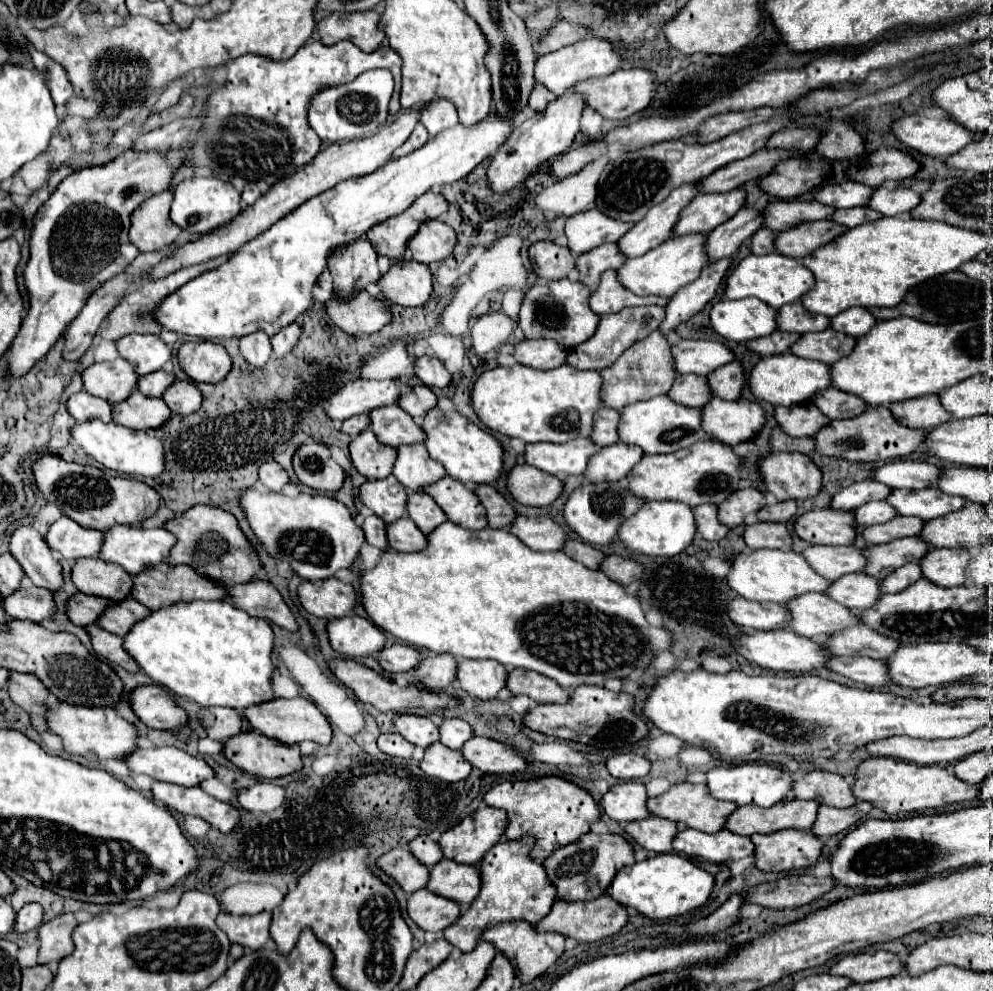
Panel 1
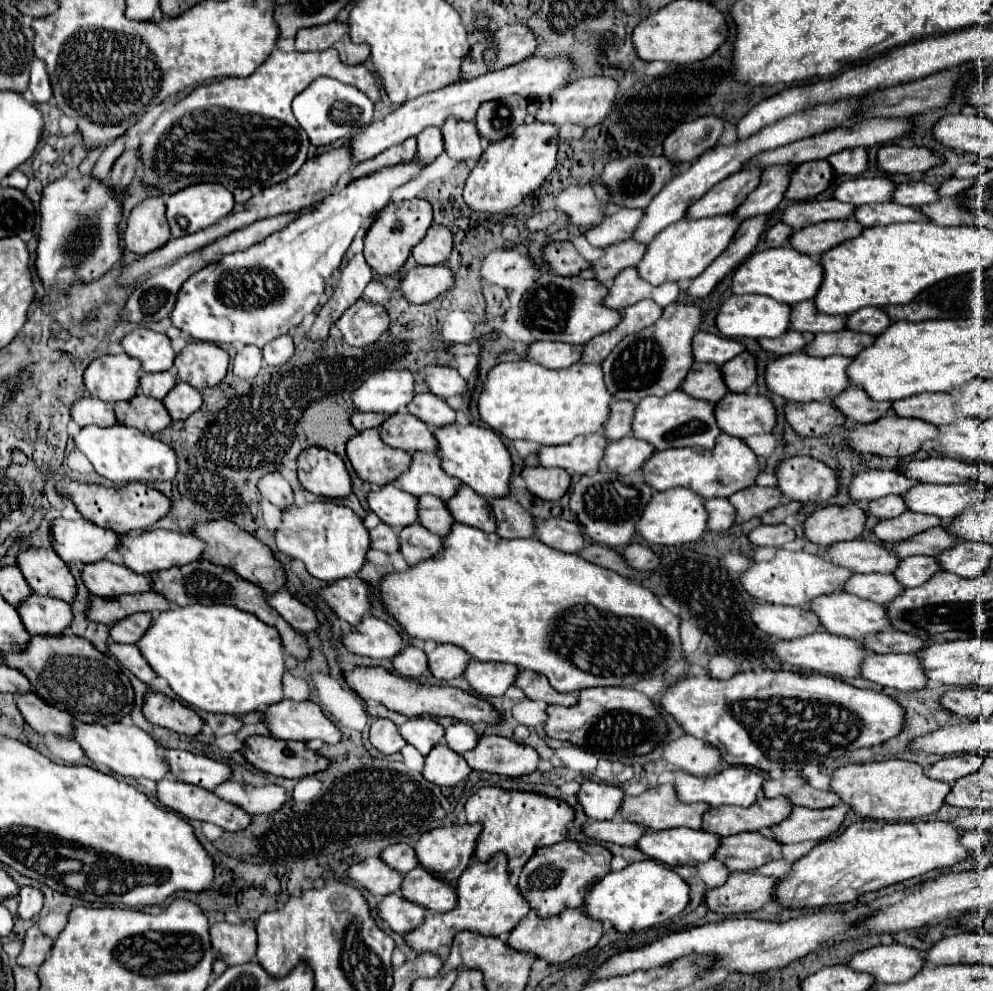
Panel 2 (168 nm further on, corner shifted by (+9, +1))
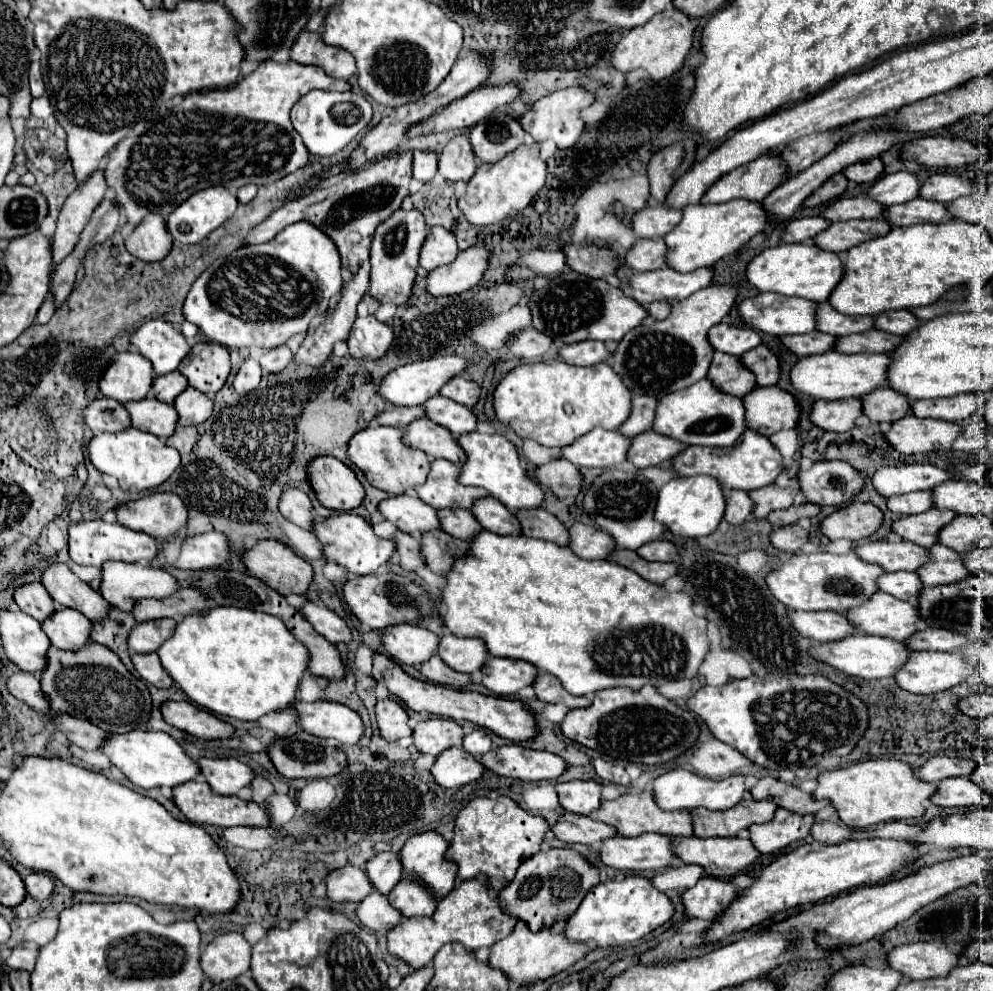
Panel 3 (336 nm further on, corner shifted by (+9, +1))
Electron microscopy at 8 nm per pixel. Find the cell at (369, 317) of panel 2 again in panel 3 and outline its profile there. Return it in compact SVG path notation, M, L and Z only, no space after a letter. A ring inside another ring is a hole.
M376 317L356 319L348 337L350 355L356 359L382 359L394 341L390 325L380 323Z

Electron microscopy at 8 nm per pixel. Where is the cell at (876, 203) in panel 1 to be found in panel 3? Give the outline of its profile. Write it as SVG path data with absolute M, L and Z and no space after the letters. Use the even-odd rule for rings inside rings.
M932 175L924 181L920 189L920 197L932 199L932 201L944 201L950 203L952 199L958 199L962 195L968 195L974 183L970 179L962 179L958 175Z

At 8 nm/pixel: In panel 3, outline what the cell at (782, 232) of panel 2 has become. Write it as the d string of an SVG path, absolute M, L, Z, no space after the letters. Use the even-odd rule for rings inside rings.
M804 217L804 219L792 219L788 221L786 229L782 231L784 243L798 243L798 241L812 241L814 235L828 229L830 221L822 217Z

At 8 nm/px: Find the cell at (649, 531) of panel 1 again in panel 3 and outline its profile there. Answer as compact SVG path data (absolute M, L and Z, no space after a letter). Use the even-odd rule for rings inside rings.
M694 475L694 477L674 477L668 481L660 493L658 493L658 505L656 505L656 521L664 523L668 531L680 537L706 537L716 531L718 523L724 517L726 509L726 493L710 475Z

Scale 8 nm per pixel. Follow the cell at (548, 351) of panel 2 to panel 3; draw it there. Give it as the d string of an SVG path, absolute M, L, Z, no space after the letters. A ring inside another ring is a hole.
M580 341L580 343L570 343L560 349L562 361L570 365L596 365L602 361L610 359L610 351L602 341Z

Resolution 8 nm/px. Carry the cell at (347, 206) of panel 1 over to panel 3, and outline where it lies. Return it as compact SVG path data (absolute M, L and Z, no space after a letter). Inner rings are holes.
M294 223L268 243L246 245L214 261L192 285L184 317L198 325L208 339L228 349L274 349L292 335L306 333L312 319L328 309L330 297L342 289L340 267L336 245L320 229L310 223Z

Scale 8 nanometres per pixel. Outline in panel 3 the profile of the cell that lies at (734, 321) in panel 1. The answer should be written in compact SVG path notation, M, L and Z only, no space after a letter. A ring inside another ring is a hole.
M760 293L742 301L740 315L746 325L770 335L810 333L816 329L816 303L780 293Z

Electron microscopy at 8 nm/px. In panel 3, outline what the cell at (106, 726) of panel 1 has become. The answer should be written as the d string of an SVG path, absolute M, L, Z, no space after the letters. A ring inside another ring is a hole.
M134 729L124 735L110 735L106 743L102 745L102 751L108 755L110 763L116 765L126 777L142 787L142 789L152 789L152 787L176 787L186 781L192 781L200 775L198 761L194 761L168 733L164 731L142 731Z

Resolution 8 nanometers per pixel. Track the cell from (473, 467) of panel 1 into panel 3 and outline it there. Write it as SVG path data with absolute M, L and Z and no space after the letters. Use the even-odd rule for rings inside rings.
M466 433L458 437L458 443L468 455L466 465L462 467L462 485L484 487L492 497L502 501L510 511L518 509L538 509L544 501L544 491L538 483L534 483L526 469L520 465L520 457L516 447L502 435L486 435L486 433Z

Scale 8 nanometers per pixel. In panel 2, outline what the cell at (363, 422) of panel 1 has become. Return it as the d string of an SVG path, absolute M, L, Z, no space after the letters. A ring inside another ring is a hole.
M354 413L350 417L350 423L356 431L364 431L364 429L372 429L378 427L388 415L380 415L380 413Z

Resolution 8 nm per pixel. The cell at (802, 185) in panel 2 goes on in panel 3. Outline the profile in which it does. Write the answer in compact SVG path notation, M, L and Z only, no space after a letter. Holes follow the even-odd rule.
M836 173L836 175L834 175L834 183L832 183L832 179L826 181L826 185L822 185L822 189L816 189L816 191L804 201L804 205L806 205L806 207L822 207L822 205L830 203L832 199L838 199L838 197L846 191L846 185L848 185L846 177L844 177L842 173Z

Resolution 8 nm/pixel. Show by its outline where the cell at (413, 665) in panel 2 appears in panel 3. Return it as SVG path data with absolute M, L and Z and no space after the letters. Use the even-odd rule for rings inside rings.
M434 655L430 661L426 661L426 665L418 667L418 669L428 681L434 681L440 685L456 687L456 685L468 685L470 683L470 675L450 669L438 655Z

